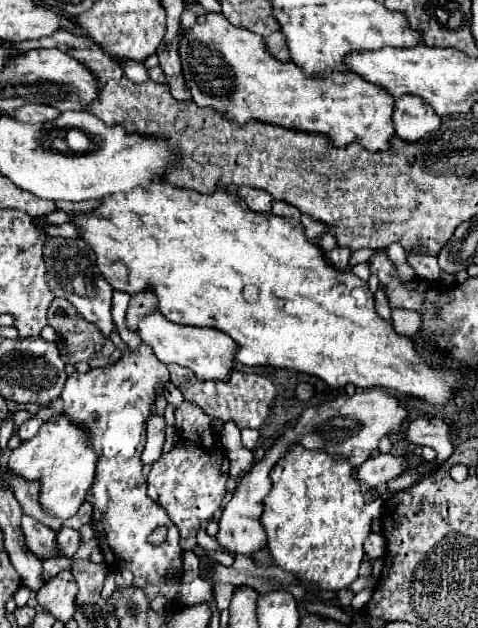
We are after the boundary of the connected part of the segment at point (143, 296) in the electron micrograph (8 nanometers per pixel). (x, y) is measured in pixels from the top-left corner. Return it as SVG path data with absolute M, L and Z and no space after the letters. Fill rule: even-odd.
M143 289L143 293L135 293L135 297L131 297L129 307L127 307L127 315L125 315L125 325L129 331L135 331L139 321L143 321L143 317L147 317L147 313L155 311L159 307L159 303L155 301L155 295L151 293L151 289Z

